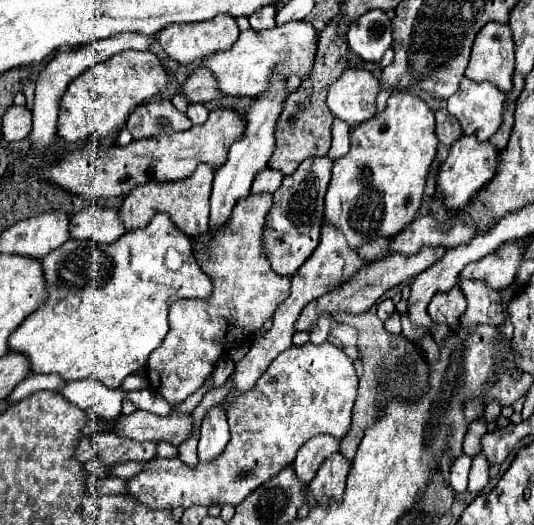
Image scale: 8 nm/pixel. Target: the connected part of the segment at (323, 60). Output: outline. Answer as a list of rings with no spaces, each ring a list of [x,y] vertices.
[[[334,17],[328,21],[328,25],[320,31],[318,37],[318,53],[316,53],[316,65],[312,79],[306,79],[294,93],[290,93],[284,101],[284,109],[276,123],[276,147],[268,161],[272,169],[282,171],[284,175],[290,175],[298,169],[298,165],[308,157],[322,157],[330,149],[330,129],[334,115],[330,113],[326,105],[326,93],[328,87],[342,75],[342,71],[348,67],[348,41],[346,33],[338,29],[342,23],[342,17]]]

